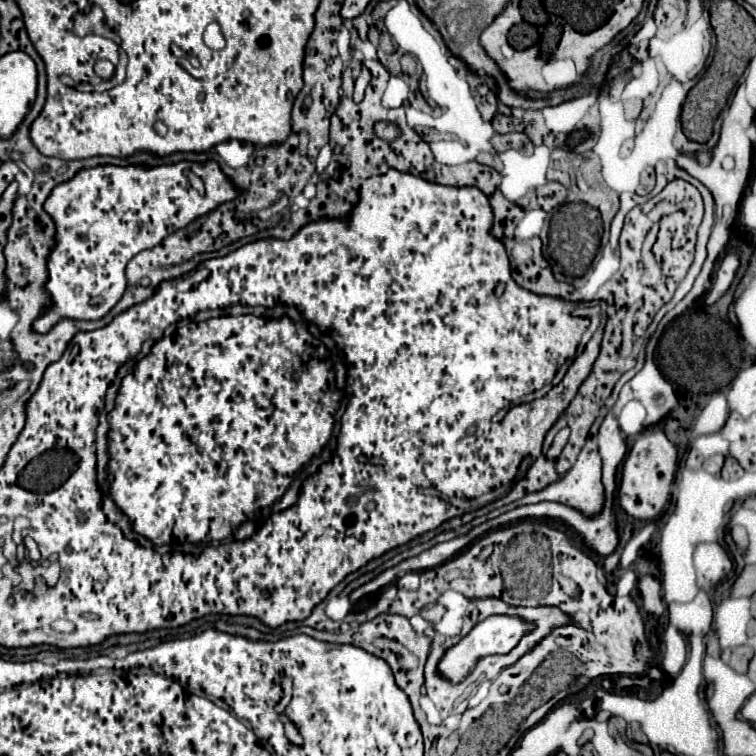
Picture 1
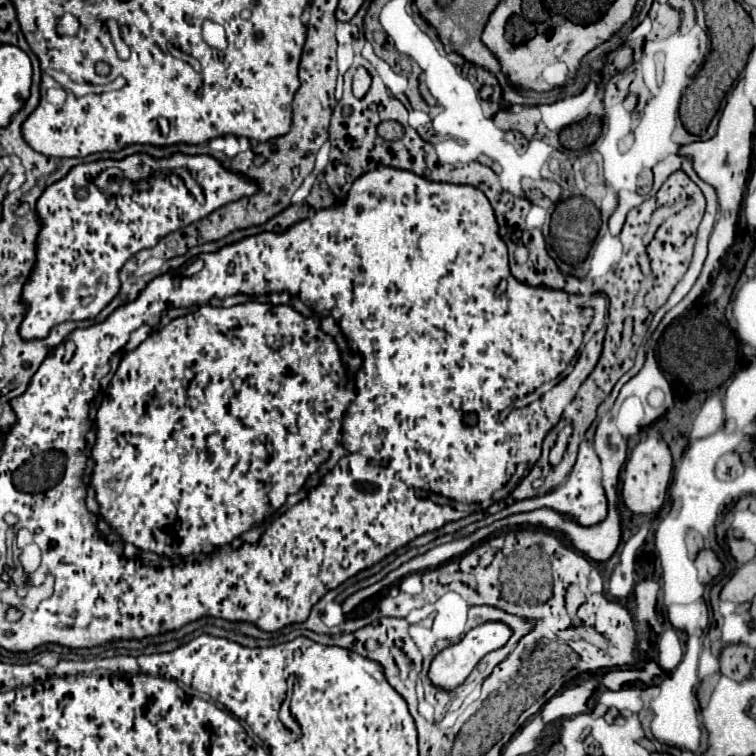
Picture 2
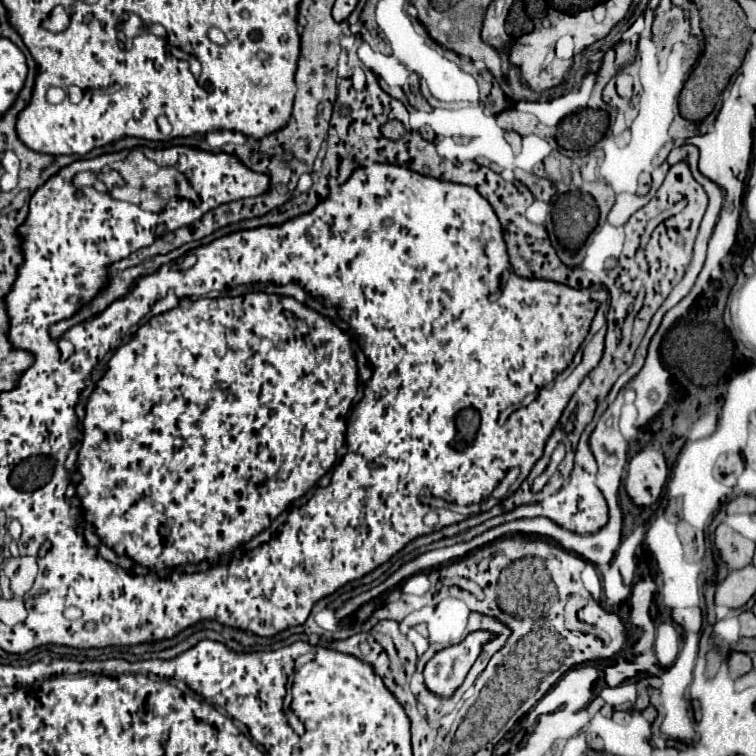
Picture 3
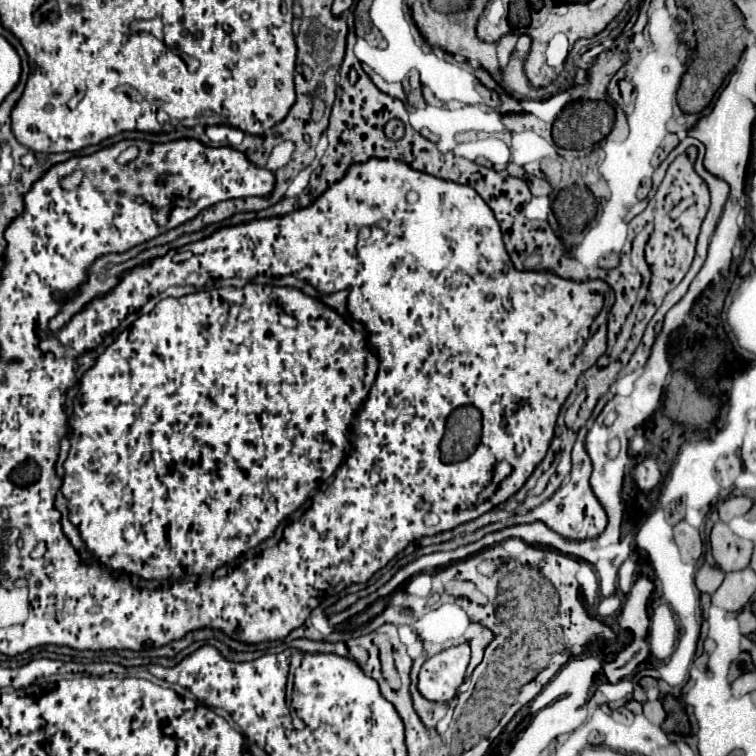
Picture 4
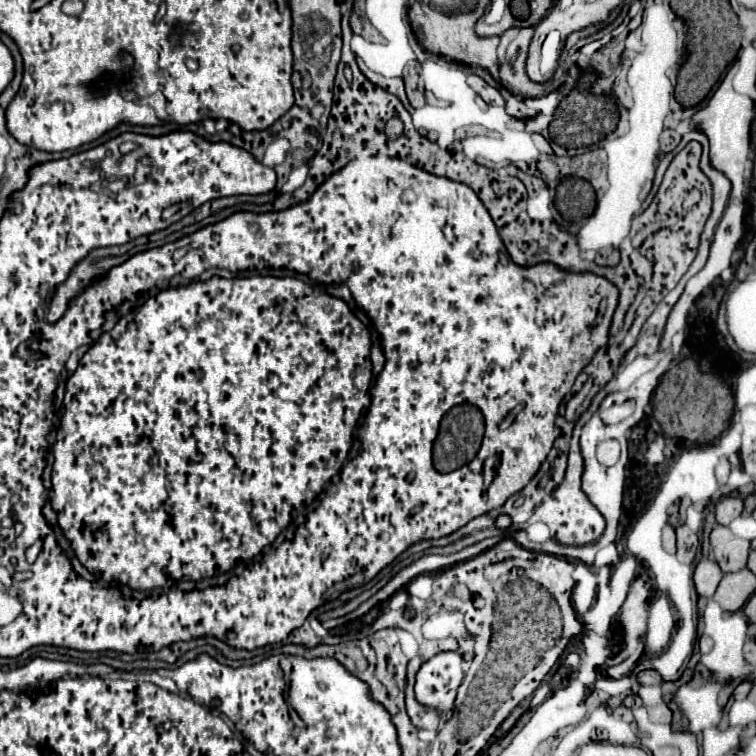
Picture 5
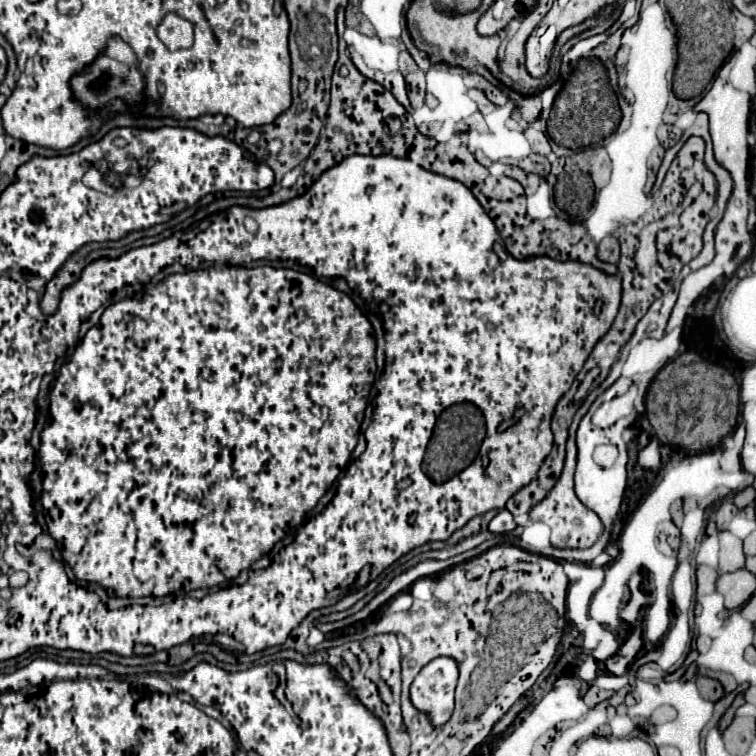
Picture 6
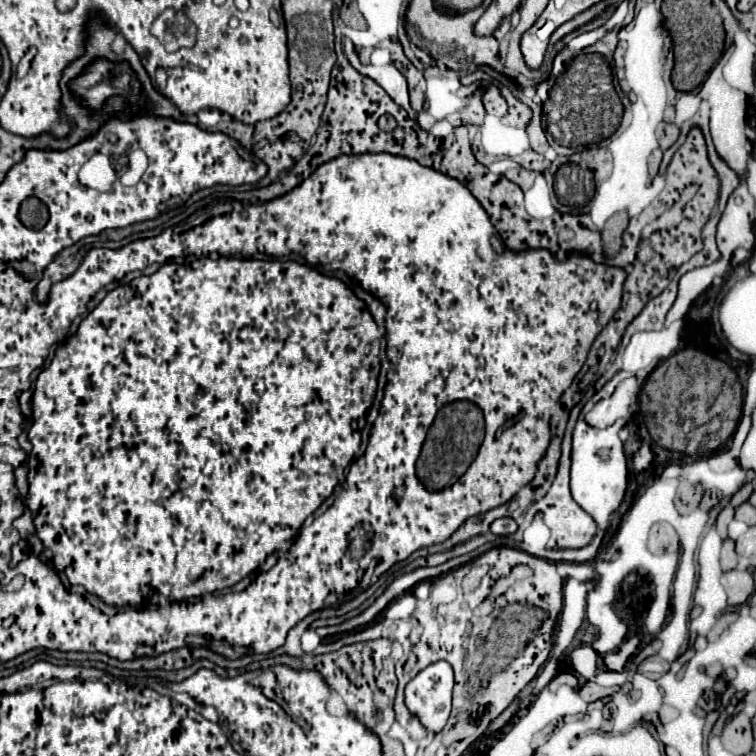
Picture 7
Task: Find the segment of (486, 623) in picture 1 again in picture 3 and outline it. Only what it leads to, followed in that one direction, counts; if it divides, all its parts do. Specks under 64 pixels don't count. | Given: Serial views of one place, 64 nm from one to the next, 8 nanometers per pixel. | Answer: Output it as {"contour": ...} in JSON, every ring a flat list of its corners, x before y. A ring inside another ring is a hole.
{"contour":[[474,632,468,634,460,644,436,652,424,668,424,688,428,688,428,692,434,696,452,696,464,682,470,666,482,650,482,644,488,640,488,632]]}

